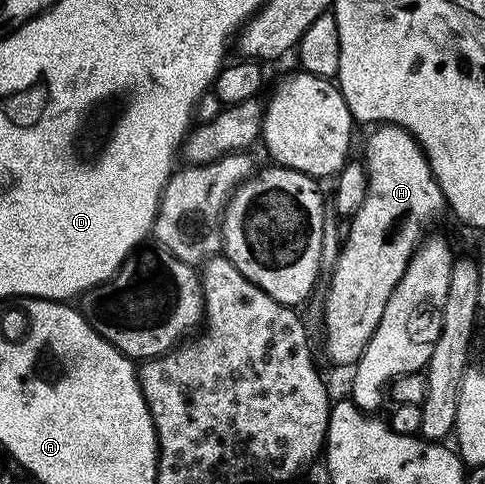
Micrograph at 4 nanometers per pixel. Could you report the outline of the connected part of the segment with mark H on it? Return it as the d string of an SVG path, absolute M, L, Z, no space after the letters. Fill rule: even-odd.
M380 125L371 134L367 142L367 191L361 208L350 215L351 227L346 227L346 238L336 262L335 270L329 274L331 283L327 286L327 299L323 302L323 346L327 354L339 366L354 367L359 357L365 352L377 324L381 320L381 312L385 312L385 304L393 292L393 288L401 280L405 268L409 264L416 246L422 243L428 233L427 225L431 218L445 210L445 199L433 172L429 168L427 158L423 155L423 147L415 137L408 134L401 126Z

